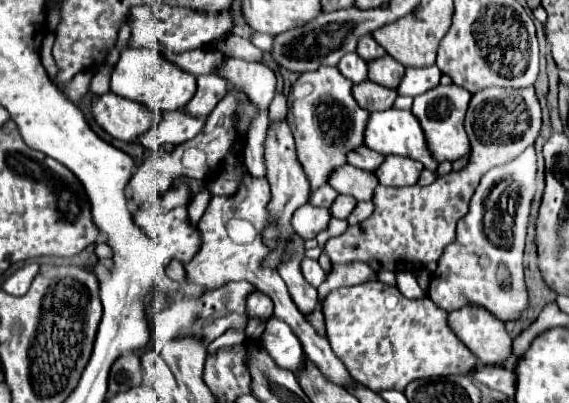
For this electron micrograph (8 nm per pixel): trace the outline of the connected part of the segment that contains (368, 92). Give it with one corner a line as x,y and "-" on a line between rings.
372,81
358,83
358,85
354,85
352,91
354,91
354,99
358,101
358,105
364,107
366,111
370,111
370,113
390,109
394,105
396,97
398,97
396,91
382,87
378,83
372,83

